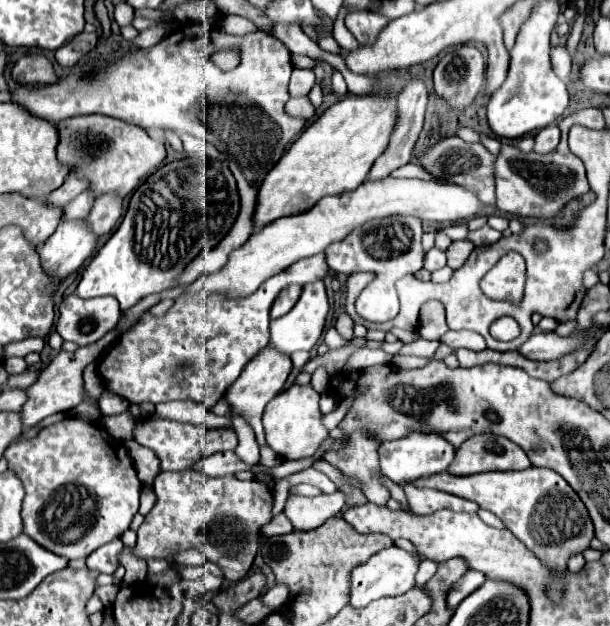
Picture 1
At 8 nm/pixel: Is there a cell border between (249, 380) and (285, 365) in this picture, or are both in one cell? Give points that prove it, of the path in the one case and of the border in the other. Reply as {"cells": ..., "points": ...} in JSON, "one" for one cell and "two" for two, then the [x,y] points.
{"cells":"one","points":[[256,377],[267,374]]}

